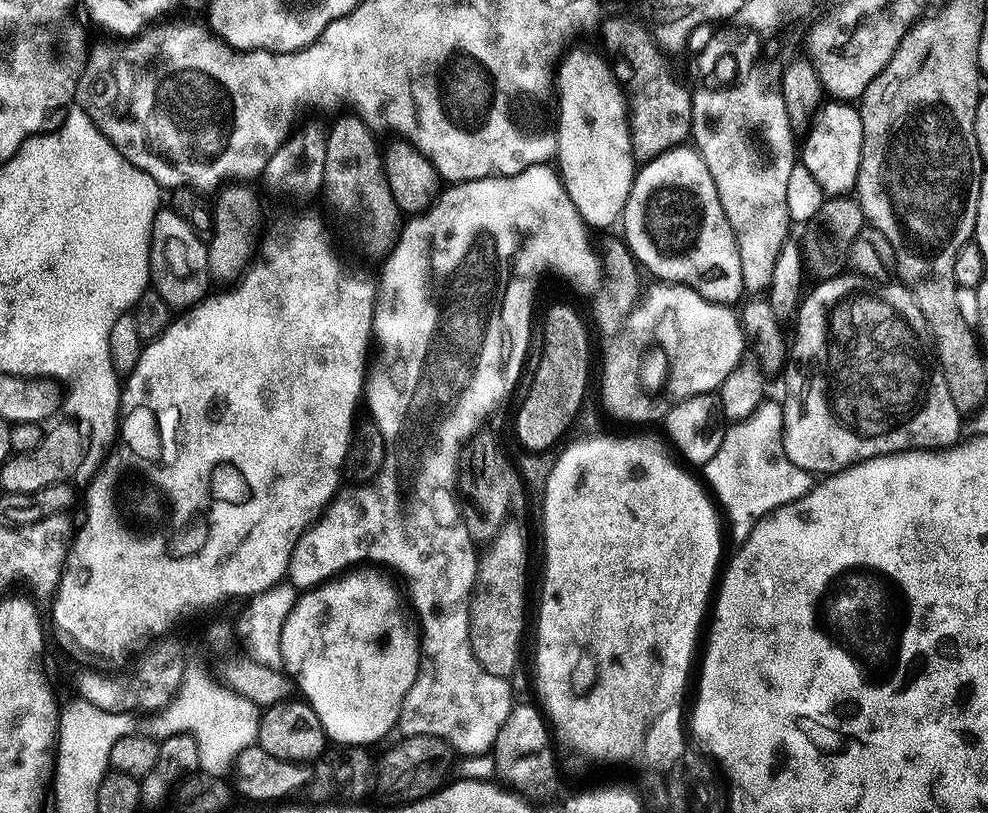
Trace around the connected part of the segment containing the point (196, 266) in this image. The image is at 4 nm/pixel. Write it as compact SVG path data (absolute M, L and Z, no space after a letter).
M161 207L152 223L148 270L151 287L162 294L168 307L173 310L187 310L209 295L208 245L201 233L194 231L186 218L173 212L171 207Z

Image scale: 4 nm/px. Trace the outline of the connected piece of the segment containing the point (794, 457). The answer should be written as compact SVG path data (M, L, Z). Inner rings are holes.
M841 274L829 280L819 281L815 286L817 288L813 290L812 296L808 294L803 297L799 305L799 312L795 315L794 324L796 324L796 337L791 337L790 355L786 365L786 371L782 376L782 381L784 380L784 400L782 399L782 407L784 409L784 449L790 458L790 462L794 462L794 466L798 466L802 470L813 474L819 474L819 472L824 472L820 474L835 474L851 469L853 464L863 464L875 456L894 456L897 454L908 454L913 450L935 450L955 445L957 441L961 439L960 420L962 420L962 413L954 406L954 398L950 398L950 390L946 390L946 378L943 376L942 370L938 367L933 349L930 347L929 337L925 335L925 333L928 332L928 323L924 321L922 310L918 310L918 302L914 299L912 293L899 282L873 282L867 280L865 276L857 276L855 274Z

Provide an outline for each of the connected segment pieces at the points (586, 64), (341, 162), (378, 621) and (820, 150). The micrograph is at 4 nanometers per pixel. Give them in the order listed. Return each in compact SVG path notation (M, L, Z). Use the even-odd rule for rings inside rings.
M575 48L558 65L560 124L555 125L558 175L584 223L596 230L608 228L623 217L638 164L632 159L628 105L621 81L620 84L616 81L611 66L598 53Z
M340 114L326 132L326 170L322 196L328 199L328 208L332 211L332 224L340 235L340 240L356 256L364 260L383 261L392 252L398 242L402 227L402 213L394 194L390 192L390 182L386 182L384 158L381 145L376 145L373 129L369 128L355 114Z
M364 566L359 570L345 571L331 580L324 581L323 584L316 585L315 588L301 591L296 597L294 610L290 610L290 618L286 618L286 626L282 626L283 671L292 677L299 695L312 707L314 714L318 714L329 741L335 742L337 740L340 743L337 745L340 746L372 746L375 740L382 739L391 728L395 729L400 722L402 702L406 698L410 686L414 686L416 675L420 669L420 634L417 625L406 607L406 600L402 592L402 597L400 597L400 592L392 585L391 578L383 576L380 572L383 571L372 566Z
M828 102L813 117L811 128L803 137L798 160L814 174L825 197L844 198L855 189L863 141L859 107L848 102Z

